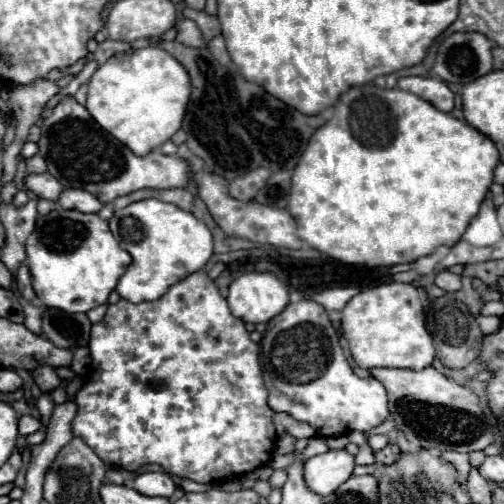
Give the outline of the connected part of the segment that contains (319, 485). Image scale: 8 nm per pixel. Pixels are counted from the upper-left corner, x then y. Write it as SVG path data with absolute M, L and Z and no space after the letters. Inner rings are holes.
M344 448L328 450L306 460L306 484L312 492L328 496L352 476L354 466L354 456Z

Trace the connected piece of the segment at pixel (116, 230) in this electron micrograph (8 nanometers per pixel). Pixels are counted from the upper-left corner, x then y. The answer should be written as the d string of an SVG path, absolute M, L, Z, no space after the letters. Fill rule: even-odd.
M156 198L134 202L126 208L114 208L110 220L114 238L132 256L130 268L118 280L116 292L130 302L158 300L172 284L198 272L212 256L212 234L206 224L192 212Z

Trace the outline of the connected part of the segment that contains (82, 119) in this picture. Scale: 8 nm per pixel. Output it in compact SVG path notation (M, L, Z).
M72 96L60 100L54 112L44 120L38 146L48 162L48 172L60 180L64 188L84 188L98 196L102 204L142 188L186 188L190 180L190 168L184 158L166 156L158 150L152 150L146 156L136 156L126 144L106 134L90 112Z

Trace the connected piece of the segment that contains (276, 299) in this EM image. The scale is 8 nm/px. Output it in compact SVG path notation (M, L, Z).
M250 272L230 284L230 312L244 322L270 322L288 306L288 290L268 272Z

